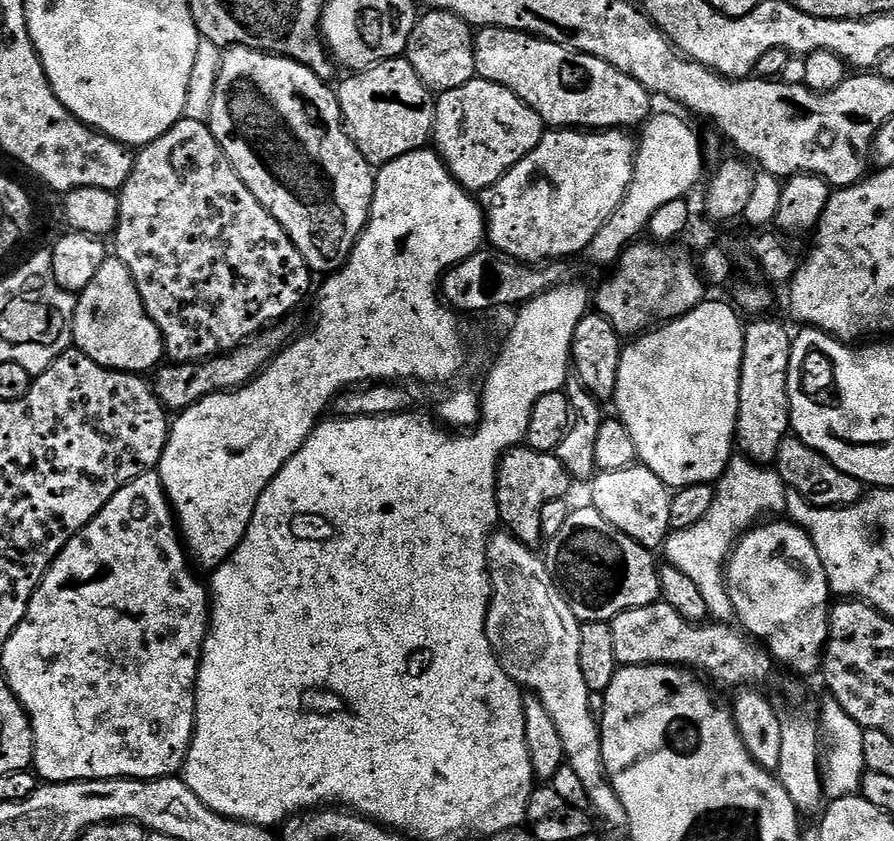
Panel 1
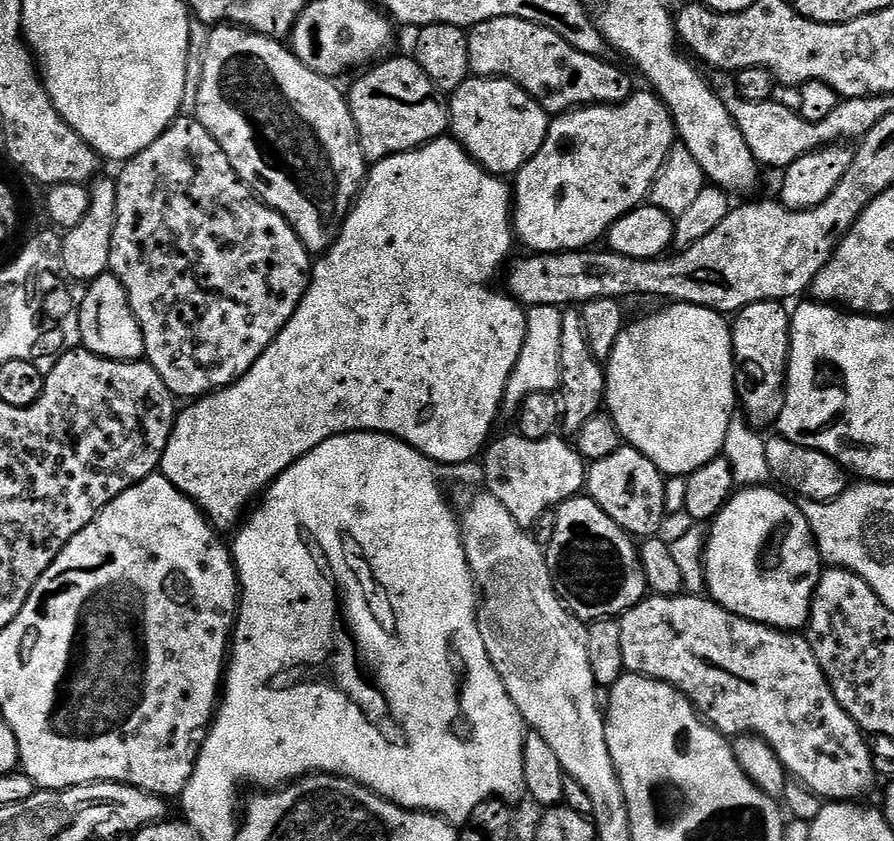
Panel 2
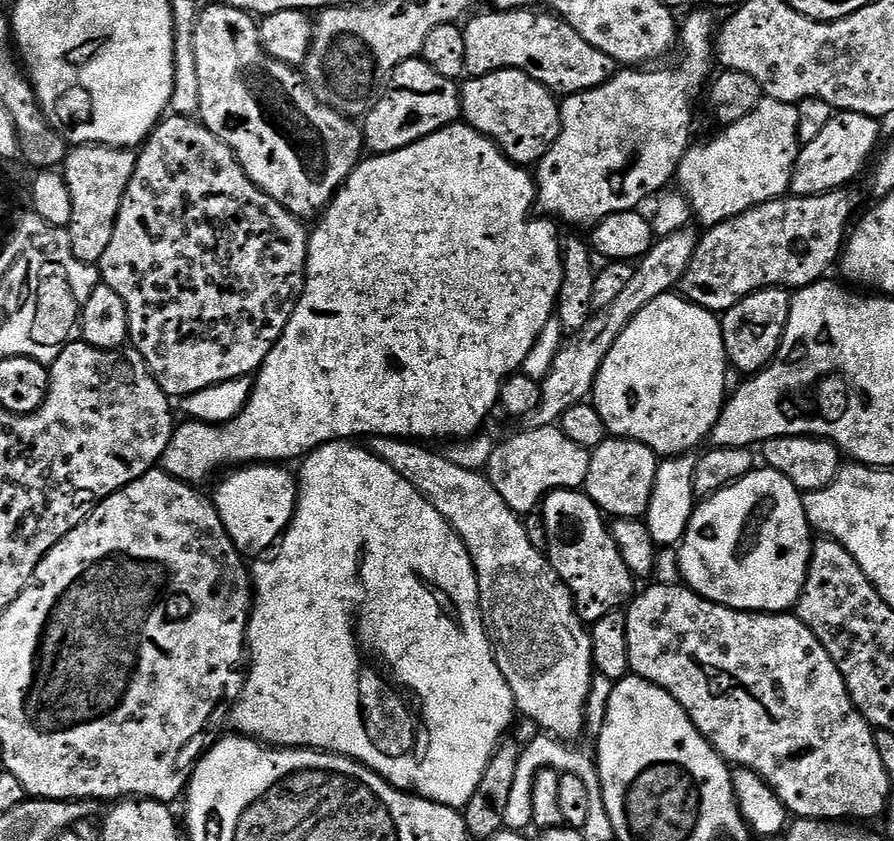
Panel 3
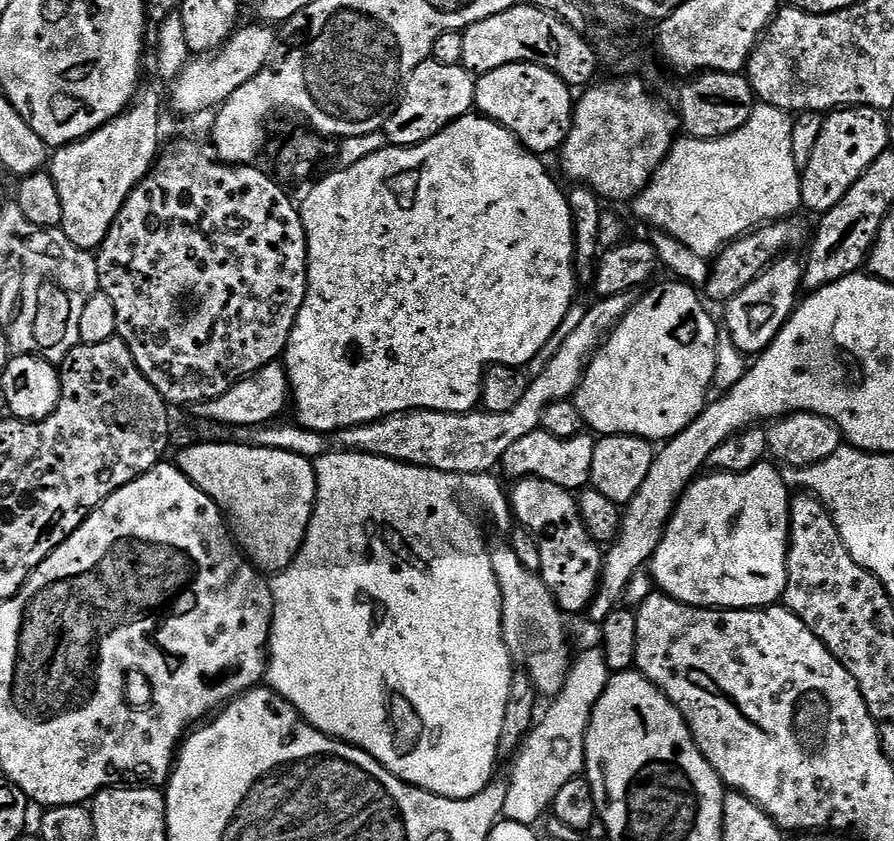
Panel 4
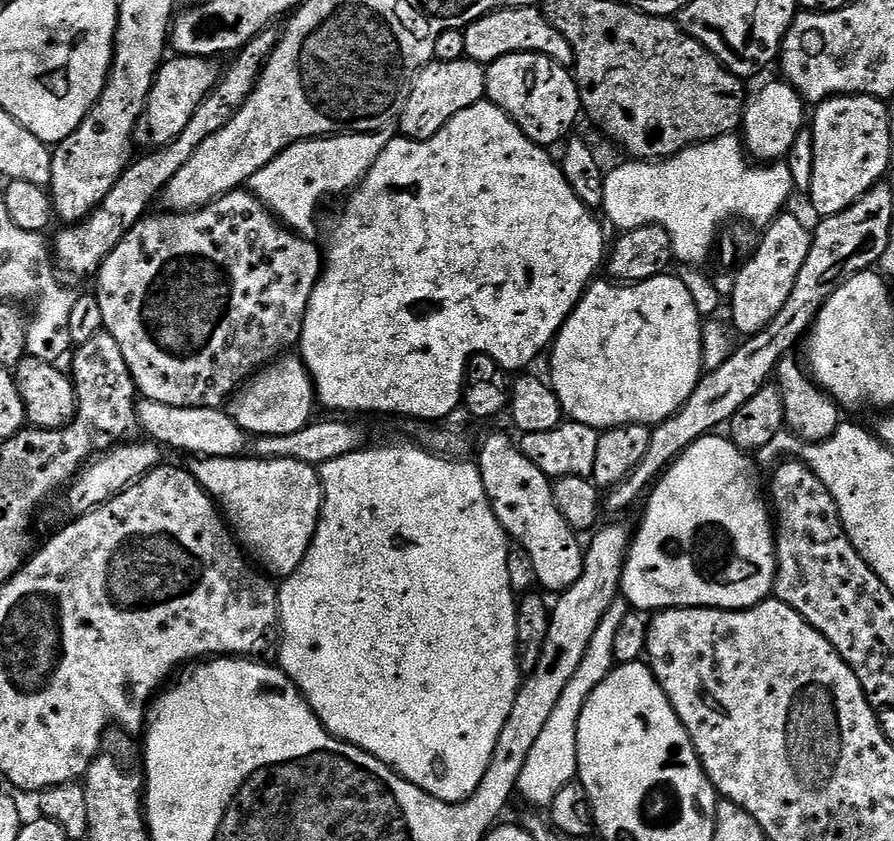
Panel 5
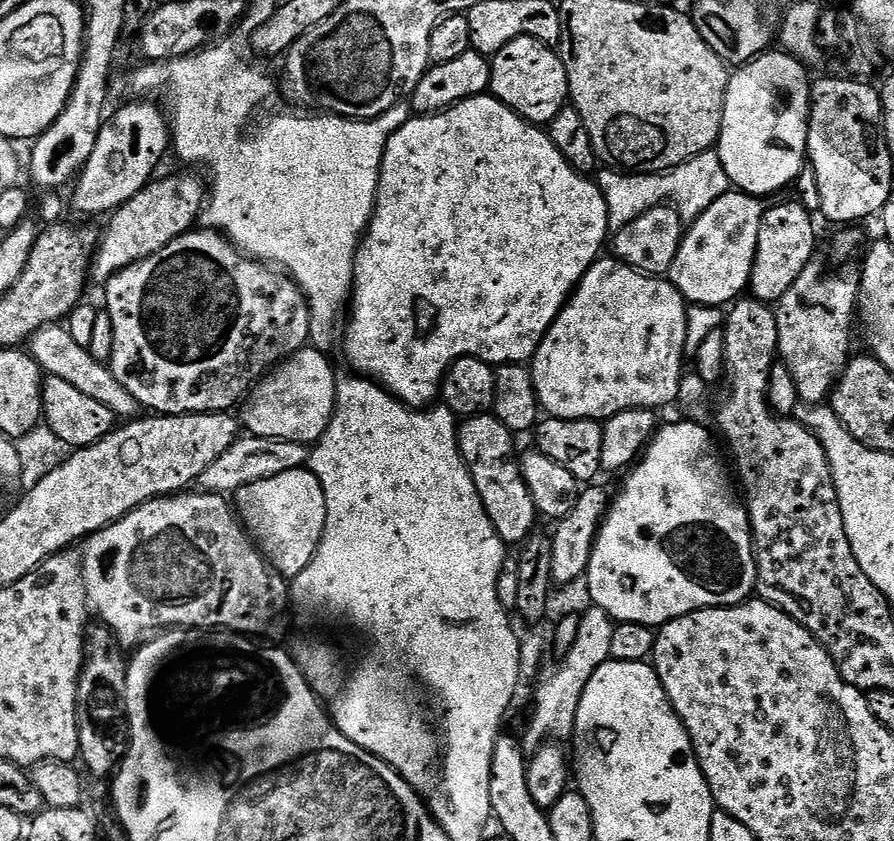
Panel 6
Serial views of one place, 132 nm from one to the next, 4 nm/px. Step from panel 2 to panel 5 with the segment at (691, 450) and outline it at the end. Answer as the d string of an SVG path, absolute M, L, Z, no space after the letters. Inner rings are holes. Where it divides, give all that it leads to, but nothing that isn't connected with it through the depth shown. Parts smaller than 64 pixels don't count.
M665 274L641 284L600 279L593 279L584 289L576 309L550 345L552 389L558 394L558 402L562 402L565 417L577 424L597 430L623 424L658 425L688 401L705 371L701 314L679 275Z

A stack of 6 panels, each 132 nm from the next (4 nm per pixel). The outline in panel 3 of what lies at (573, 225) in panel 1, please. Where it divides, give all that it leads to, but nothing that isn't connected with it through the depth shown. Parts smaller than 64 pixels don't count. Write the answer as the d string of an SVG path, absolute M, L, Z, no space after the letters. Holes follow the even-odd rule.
M692 12L679 25L678 44L681 49L684 47L684 53L676 68L640 72L644 70L632 66L617 71L611 80L594 90L563 97L558 138L534 168L538 208L544 211L541 213L568 224L595 226L610 214L639 209L643 200L650 199L655 192L663 193L673 183L693 139L692 95L703 86L704 79L706 84L712 64L714 68L713 13L708 12Z

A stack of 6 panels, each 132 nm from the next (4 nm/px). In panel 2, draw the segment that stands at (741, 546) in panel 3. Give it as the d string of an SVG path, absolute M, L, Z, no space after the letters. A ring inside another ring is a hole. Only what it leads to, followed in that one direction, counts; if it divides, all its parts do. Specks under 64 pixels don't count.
M757 486L733 492L723 510L710 521L702 563L707 595L726 610L781 630L800 630L807 625L812 595L822 571L820 551L799 503L779 487Z

